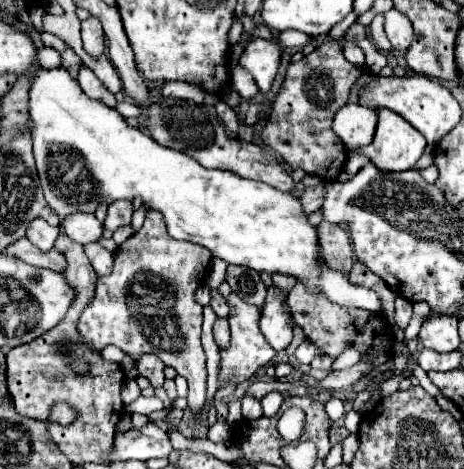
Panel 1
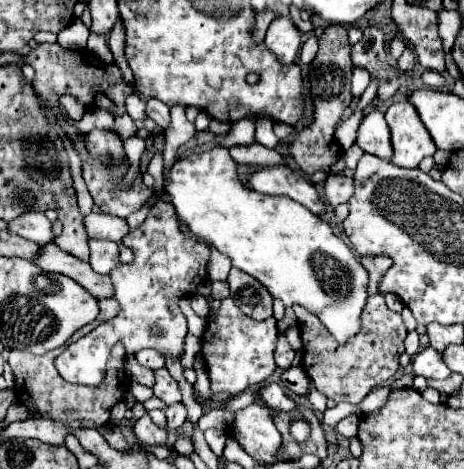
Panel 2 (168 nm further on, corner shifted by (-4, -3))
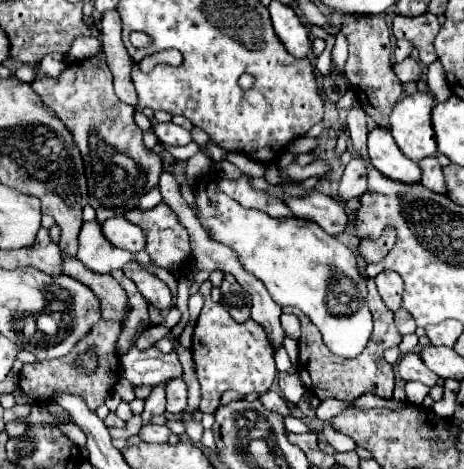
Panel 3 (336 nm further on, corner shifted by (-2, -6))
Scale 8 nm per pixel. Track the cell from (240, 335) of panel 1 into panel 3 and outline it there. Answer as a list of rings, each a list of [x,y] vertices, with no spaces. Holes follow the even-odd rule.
[[[206,294],[204,308],[198,316],[194,336],[192,336],[192,356],[196,364],[196,374],[200,382],[200,406],[198,410],[214,414],[220,396],[226,390],[236,390],[240,394],[250,392],[268,392],[276,378],[276,364],[274,364],[274,352],[268,344],[268,336],[260,324],[254,320],[236,322],[228,310],[222,304],[216,304]]]

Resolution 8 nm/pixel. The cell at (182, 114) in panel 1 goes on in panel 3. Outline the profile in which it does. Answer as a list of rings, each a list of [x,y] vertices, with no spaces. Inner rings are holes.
[[[312,190],[306,198],[288,198],[286,206],[294,212],[296,218],[316,222],[324,232],[338,236],[346,230],[350,218],[342,202]]]

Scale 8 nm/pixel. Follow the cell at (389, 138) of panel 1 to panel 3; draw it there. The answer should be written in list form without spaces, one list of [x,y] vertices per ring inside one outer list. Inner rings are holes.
[[[414,92],[400,100],[390,116],[392,138],[410,160],[422,160],[436,154],[436,136],[432,128],[434,96],[428,92]]]

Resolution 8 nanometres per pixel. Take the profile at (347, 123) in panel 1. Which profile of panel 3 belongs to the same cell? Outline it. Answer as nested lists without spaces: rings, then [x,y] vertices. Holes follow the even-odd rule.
[[[374,128],[368,134],[368,156],[372,166],[380,170],[382,176],[404,184],[420,184],[422,170],[418,162],[408,160],[400,152],[390,132],[384,132],[382,128]]]

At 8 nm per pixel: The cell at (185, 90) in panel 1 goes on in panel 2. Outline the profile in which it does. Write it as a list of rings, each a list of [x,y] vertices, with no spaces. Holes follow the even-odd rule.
[[[174,105],[170,107],[170,127],[166,129],[166,145],[164,145],[164,167],[172,165],[176,151],[180,145],[190,141],[194,137],[196,129],[194,125],[186,119],[186,107]]]

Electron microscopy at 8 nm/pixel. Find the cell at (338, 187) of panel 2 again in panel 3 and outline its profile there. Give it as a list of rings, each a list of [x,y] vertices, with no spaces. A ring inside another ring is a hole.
[[[352,158],[340,180],[340,198],[350,200],[362,196],[368,188],[366,184],[368,184],[368,164],[364,164],[362,158]]]

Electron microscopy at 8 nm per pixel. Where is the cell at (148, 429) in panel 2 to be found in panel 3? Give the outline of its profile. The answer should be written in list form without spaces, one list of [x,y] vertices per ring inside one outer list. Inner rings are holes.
[[[168,380],[160,382],[158,386],[154,386],[152,392],[150,392],[150,396],[146,398],[146,408],[144,408],[144,412],[142,412],[144,424],[150,424],[150,418],[152,418],[152,416],[164,414],[164,404],[166,404],[166,384],[168,384]]]

